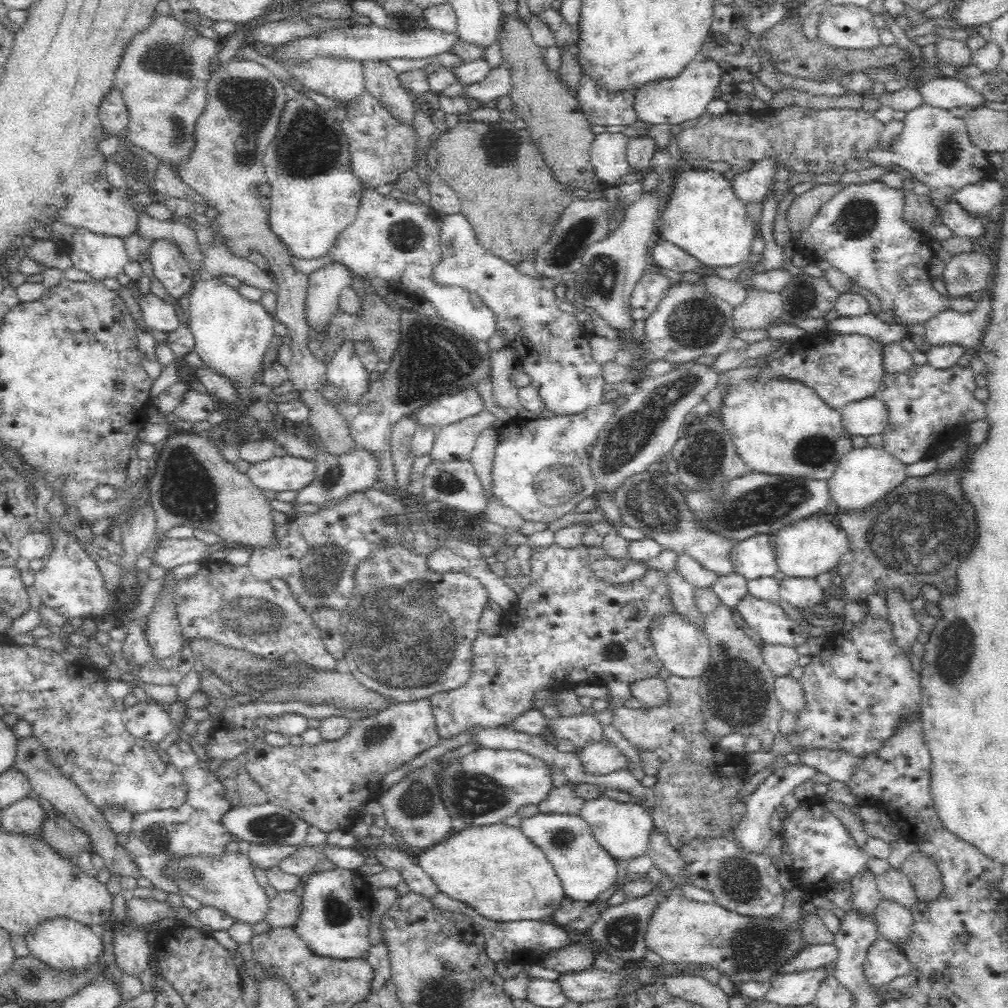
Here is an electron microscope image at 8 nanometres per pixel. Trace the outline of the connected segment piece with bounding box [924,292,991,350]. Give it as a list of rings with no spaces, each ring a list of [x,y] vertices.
[[[986,292],[970,312],[956,312],[950,308],[930,318],[924,324],[924,339],[934,346],[956,344],[962,350],[975,347],[986,330],[990,313],[991,299]]]

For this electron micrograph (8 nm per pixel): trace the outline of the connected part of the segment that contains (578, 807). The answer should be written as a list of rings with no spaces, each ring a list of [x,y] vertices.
[[[566,781],[560,786],[553,787],[546,800],[537,804],[539,812],[558,814],[578,814],[581,812],[584,803],[587,801],[576,795],[576,785]]]

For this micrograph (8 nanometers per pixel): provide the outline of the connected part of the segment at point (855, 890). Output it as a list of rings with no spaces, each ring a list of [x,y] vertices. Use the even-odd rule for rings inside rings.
[[[868,867],[859,870],[852,881],[852,906],[864,913],[874,914],[877,902],[882,899],[877,887],[877,878]]]

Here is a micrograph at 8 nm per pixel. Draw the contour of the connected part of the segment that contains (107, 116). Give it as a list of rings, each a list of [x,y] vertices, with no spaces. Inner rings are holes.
[[[112,88],[105,94],[98,108],[98,119],[103,130],[109,134],[122,134],[126,131],[129,113],[120,90]]]

